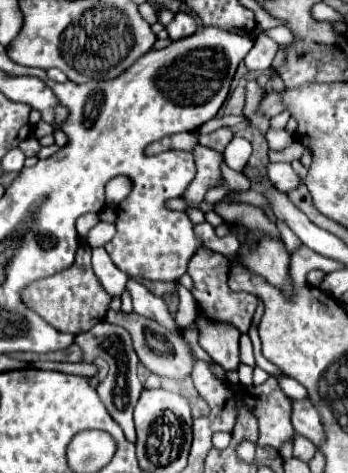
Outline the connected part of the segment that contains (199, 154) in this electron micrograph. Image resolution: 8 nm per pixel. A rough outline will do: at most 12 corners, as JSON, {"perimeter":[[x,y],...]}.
{"perimeter":[[196,144],[198,172],[182,200],[194,224],[204,222],[200,204],[224,184],[222,152]]}

